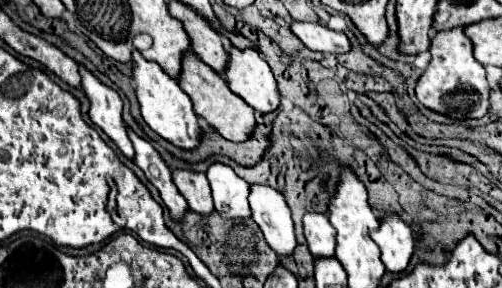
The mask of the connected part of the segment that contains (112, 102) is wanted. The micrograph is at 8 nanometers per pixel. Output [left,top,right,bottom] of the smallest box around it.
[79,65,133,159]

